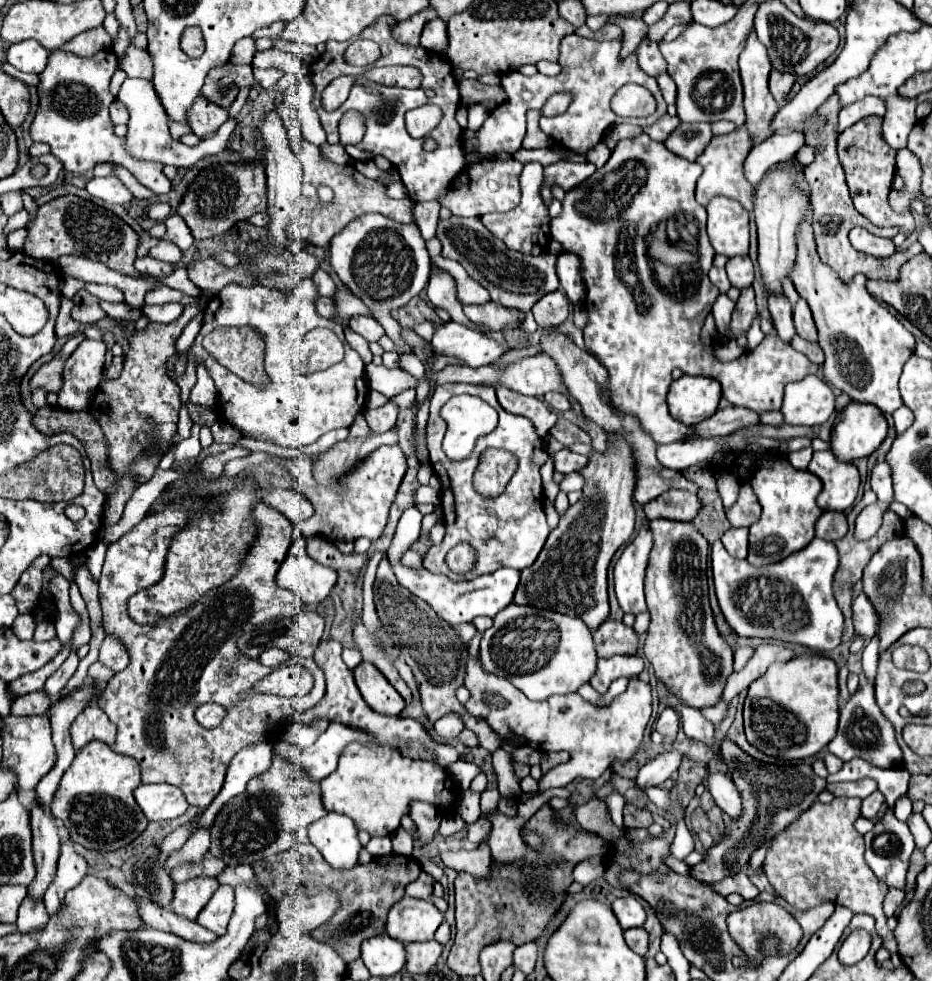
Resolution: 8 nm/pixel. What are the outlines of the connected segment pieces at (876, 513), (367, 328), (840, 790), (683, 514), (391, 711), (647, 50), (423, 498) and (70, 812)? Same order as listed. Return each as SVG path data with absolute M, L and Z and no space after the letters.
M877 501L865 507L855 521L857 539L869 539L877 533L881 526L882 515L888 510L890 503Z
M363 315L351 317L349 327L351 327L355 333L359 333L363 339L367 339L369 343L379 341L379 339L385 335L383 327L381 327L373 317L363 317Z
M861 779L861 781L851 781L851 783L831 783L827 785L827 791L833 793L835 797L859 797L865 799L873 791L877 791L873 779Z
M667 491L659 495L659 499L653 499L653 503L645 505L645 515L647 519L669 519L689 523L695 519L699 509L701 501L697 499L697 495L691 495L687 491Z
M359 663L353 669L355 683L365 699L365 703L381 715L401 715L405 701L395 691L395 687L381 675L381 671L371 663Z
M643 39L639 43L637 61L639 61L639 67L651 77L657 77L659 73L663 73L667 69L667 63L659 51L659 43L655 43L651 39Z
M419 487L417 493L415 493L415 505L417 503L433 503L433 505L439 505L439 491L431 489L431 487Z
M87 743L77 751L71 767L61 777L51 813L63 821L69 837L87 849L115 851L127 847L147 827L147 817L133 799L133 791L139 783L139 765L135 759L115 753L105 743Z

